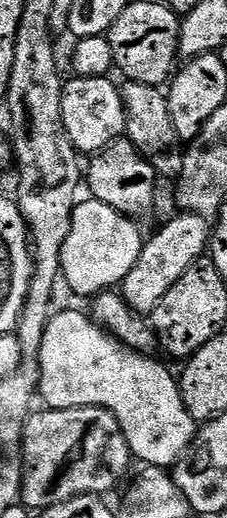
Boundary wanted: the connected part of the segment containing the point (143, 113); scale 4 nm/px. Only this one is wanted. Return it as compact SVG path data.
M126 81L121 86L121 91L126 112L125 140L133 143L136 151L140 151L140 155L153 167L159 178L176 179L184 167L184 143L176 135L176 127L172 127L166 93L157 85L135 81Z

